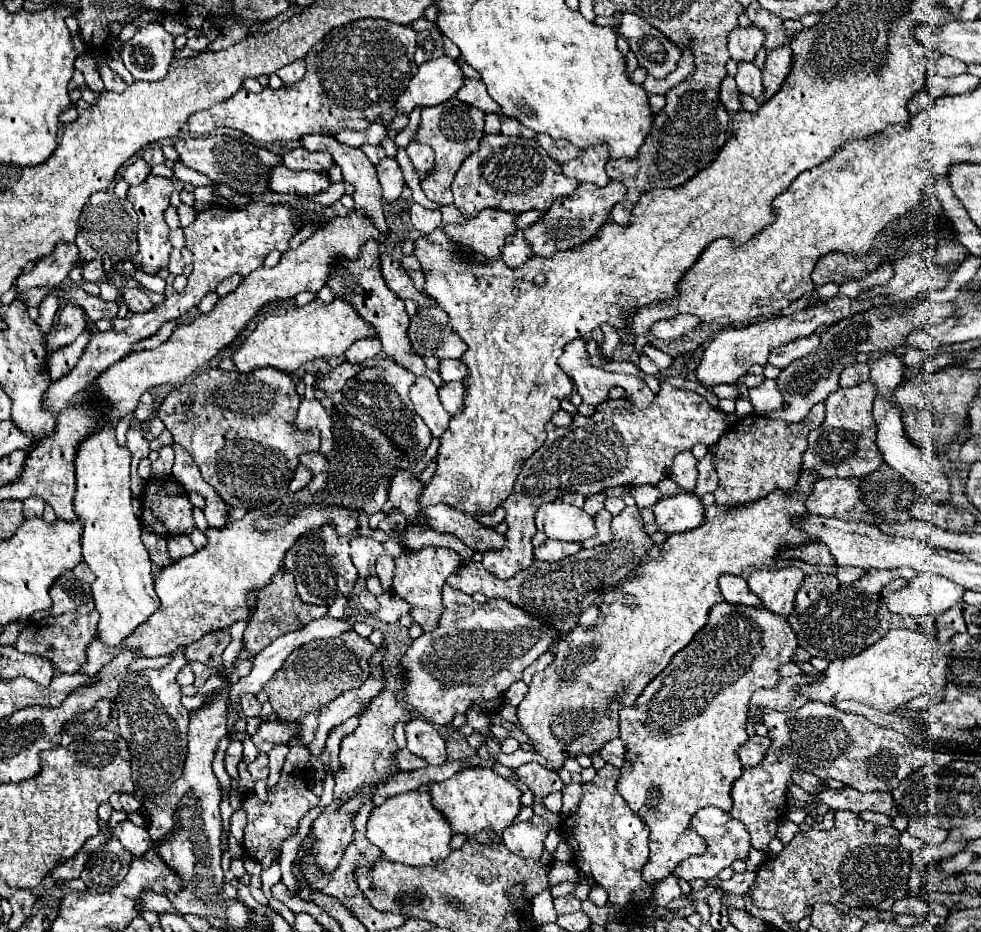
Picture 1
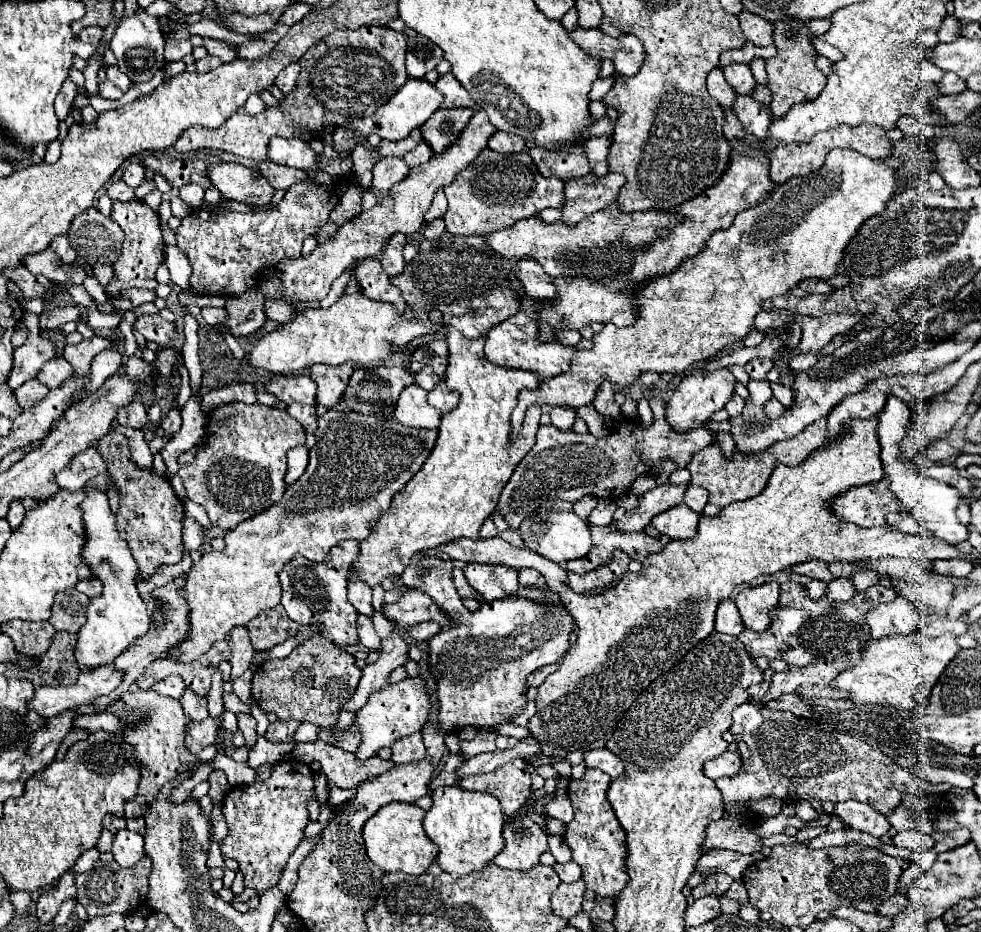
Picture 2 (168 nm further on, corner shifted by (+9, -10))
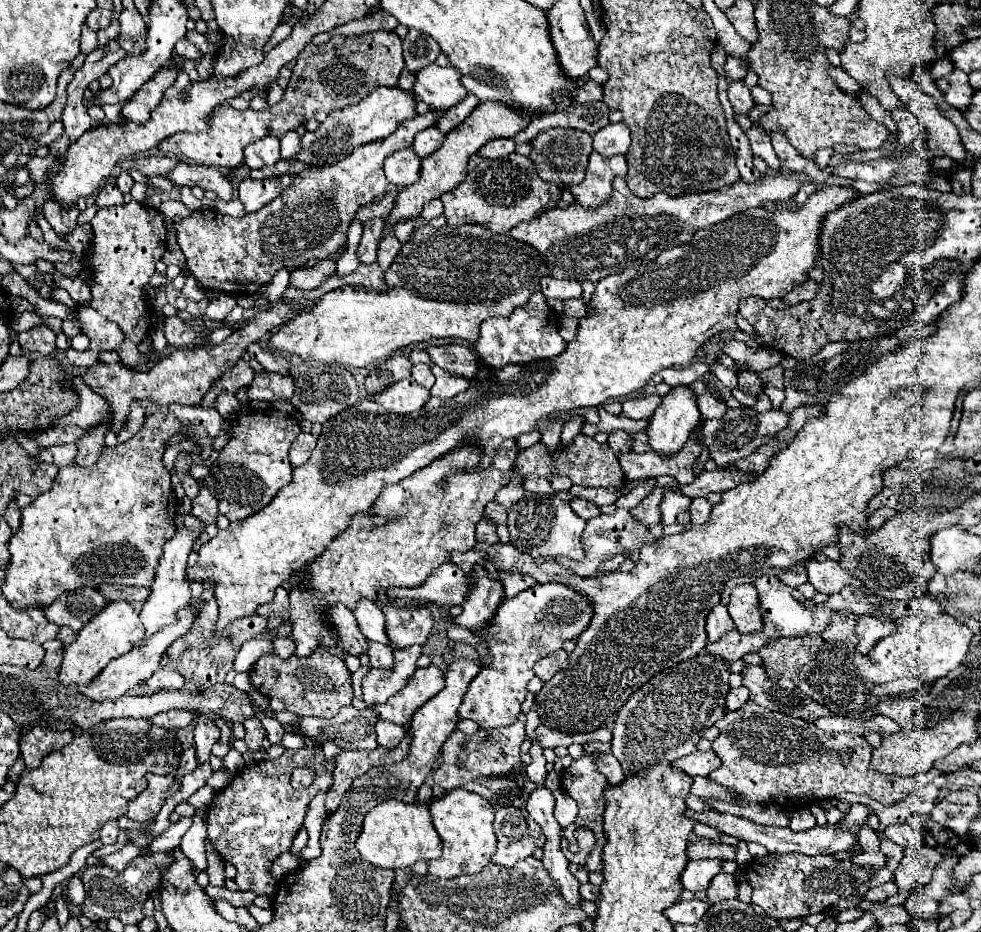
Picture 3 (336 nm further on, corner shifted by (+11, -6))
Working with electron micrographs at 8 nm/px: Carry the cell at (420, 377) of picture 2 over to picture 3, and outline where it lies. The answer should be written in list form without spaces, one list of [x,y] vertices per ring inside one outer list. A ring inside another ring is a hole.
[[[415,364],[411,372],[413,372],[413,380],[415,380],[417,384],[421,384],[423,388],[431,388],[431,386],[433,386],[435,376],[433,376],[433,372],[431,372],[429,366],[425,366],[425,364]]]

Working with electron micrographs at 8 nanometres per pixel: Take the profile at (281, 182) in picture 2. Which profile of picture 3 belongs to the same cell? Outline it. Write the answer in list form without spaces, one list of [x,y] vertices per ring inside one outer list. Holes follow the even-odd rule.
[[[283,174],[278,177],[265,178],[265,180],[251,180],[245,178],[239,184],[239,200],[245,206],[245,212],[257,212],[271,200],[275,200],[283,190],[293,182],[293,175]]]

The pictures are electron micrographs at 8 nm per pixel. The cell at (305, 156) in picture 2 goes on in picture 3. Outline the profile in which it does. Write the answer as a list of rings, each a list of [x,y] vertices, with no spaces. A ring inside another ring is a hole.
[[[267,136],[263,140],[257,140],[255,144],[249,144],[243,150],[243,156],[245,156],[245,166],[251,170],[271,166],[281,158],[279,156],[279,138]]]

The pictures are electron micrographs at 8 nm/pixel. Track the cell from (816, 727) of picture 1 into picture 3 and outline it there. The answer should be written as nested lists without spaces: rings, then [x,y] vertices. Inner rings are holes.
[[[747,702],[739,710],[727,712],[715,726],[719,728],[719,736],[713,740],[711,750],[721,758],[721,766],[709,774],[709,780],[731,790],[741,804],[777,804],[795,808],[799,804],[817,804],[841,794],[865,794],[891,806],[915,790],[913,778],[873,772],[873,746],[857,734],[827,734],[809,720],[771,712],[759,708],[755,702]]]

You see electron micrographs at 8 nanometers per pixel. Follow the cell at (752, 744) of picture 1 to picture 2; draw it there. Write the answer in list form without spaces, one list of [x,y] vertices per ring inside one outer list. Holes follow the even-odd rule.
[[[723,752],[721,756],[713,758],[709,764],[705,764],[705,776],[719,780],[725,776],[735,776],[741,770],[741,754],[739,752]]]

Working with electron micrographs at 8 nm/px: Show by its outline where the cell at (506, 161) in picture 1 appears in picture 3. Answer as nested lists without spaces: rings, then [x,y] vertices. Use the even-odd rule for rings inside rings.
[[[511,154],[503,160],[483,160],[481,156],[471,156],[467,178],[441,196],[445,218],[449,226],[459,224],[479,224],[497,234],[507,234],[519,222],[531,222],[543,212],[557,206],[561,198],[561,188],[557,184],[545,182],[537,176],[529,158]]]

